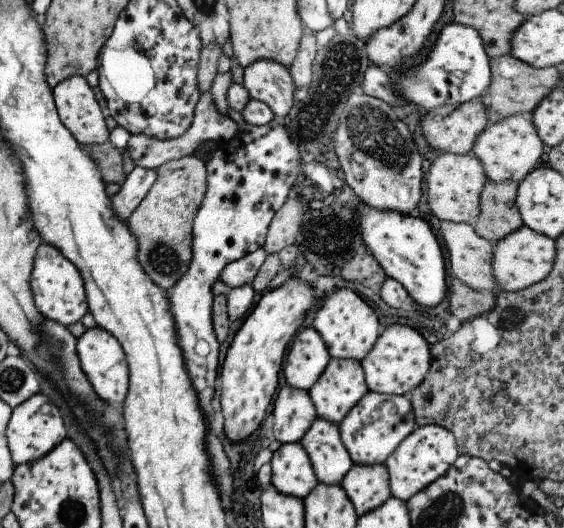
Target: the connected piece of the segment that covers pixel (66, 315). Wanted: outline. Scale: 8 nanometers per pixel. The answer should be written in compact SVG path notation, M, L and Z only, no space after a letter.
M39 245L34 255L29 283L35 307L47 320L68 326L79 321L88 311L82 277L77 268L52 245Z

